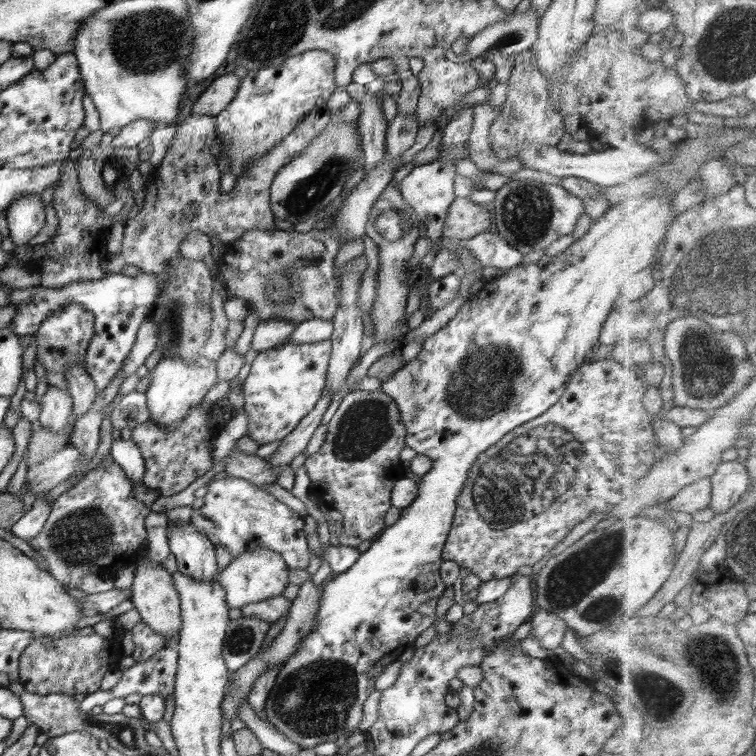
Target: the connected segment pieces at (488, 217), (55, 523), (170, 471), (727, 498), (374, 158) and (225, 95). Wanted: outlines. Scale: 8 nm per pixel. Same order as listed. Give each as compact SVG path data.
M456 197L443 225L443 237L448 240L470 240L478 234L493 230L491 210L474 204L467 198Z
M111 455L107 459L104 457L101 462L100 467L84 475L75 487L70 487L56 498L41 531L27 542L44 556L47 571L68 588L79 588L80 581L87 574L114 576L122 568L136 566L139 548L147 544L144 520L151 513L151 508L134 497L131 480Z
M200 402L188 411L175 429L165 429L152 418L131 428L132 441L139 446L144 459L143 485L146 488L158 490L160 496L173 496L212 469L215 462L211 457L211 445L217 432L214 433L214 426L209 426L210 417Z
M724 461L719 472L712 477L714 483L713 501L710 508L716 513L727 513L750 490L752 476L746 464L738 461Z
M355 83L346 86L346 90L351 100L356 100L360 104L357 126L361 136L364 174L366 174L384 158L388 122L384 119L381 105L378 104L377 93L370 92L368 88Z
M226 74L212 81L192 105L192 113L206 113L216 116L222 112L231 100L234 100L241 83L241 78Z

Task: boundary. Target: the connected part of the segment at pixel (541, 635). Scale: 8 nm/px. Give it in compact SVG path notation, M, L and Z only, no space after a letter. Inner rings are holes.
M537 610L531 623L529 636L538 640L540 646L546 649L549 654L552 654L554 649L561 646L562 639L568 628L563 618L548 611Z

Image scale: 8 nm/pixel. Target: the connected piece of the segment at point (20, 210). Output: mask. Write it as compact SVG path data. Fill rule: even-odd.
M26 195L16 199L8 207L7 220L10 232L9 238L14 245L29 244L46 224L45 204L40 195Z

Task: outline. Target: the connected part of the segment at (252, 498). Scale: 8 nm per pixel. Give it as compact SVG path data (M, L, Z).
M228 475L208 481L206 488L204 504L194 510L190 522L215 545L226 546L232 558L247 550L267 548L282 556L290 569L306 569L310 551L303 516L249 480Z

